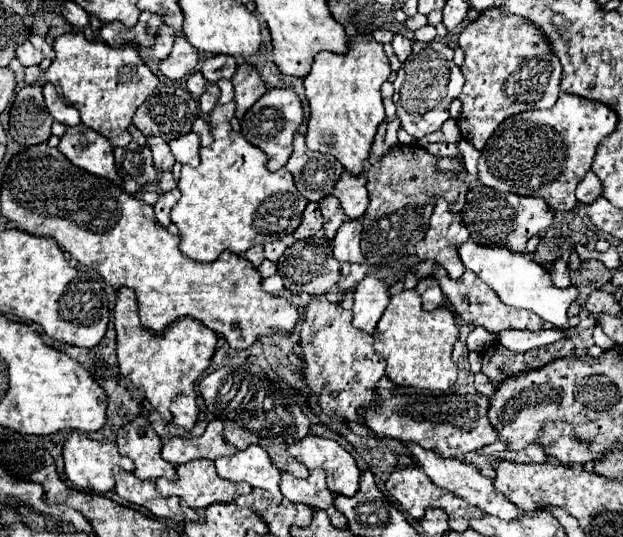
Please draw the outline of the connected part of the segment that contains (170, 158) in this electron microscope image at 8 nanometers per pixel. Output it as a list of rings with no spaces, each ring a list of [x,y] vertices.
[[[159,136],[147,138],[147,146],[149,146],[151,152],[153,152],[153,162],[155,162],[155,168],[157,168],[157,170],[167,172],[167,170],[173,168],[175,156],[171,154],[169,144],[167,144],[163,138],[159,138]]]

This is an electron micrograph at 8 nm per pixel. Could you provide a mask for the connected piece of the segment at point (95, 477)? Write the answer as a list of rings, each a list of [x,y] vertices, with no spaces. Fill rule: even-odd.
[[[71,432],[67,436],[65,448],[63,448],[63,460],[65,460],[65,474],[73,482],[73,486],[81,492],[91,492],[91,494],[103,494],[103,492],[115,490],[115,478],[113,478],[115,466],[123,466],[123,470],[131,470],[131,472],[135,468],[129,458],[123,458],[117,452],[117,444],[97,442],[79,432]]]

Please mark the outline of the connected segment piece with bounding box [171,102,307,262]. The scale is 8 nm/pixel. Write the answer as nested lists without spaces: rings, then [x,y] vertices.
[[[235,102],[219,104],[209,116],[213,144],[201,148],[201,164],[197,168],[183,166],[181,170],[181,198],[171,210],[171,220],[179,230],[179,248],[185,256],[199,262],[213,262],[221,252],[229,250],[233,254],[245,254],[255,244],[267,244],[271,240],[283,240],[295,232],[307,200],[297,192],[293,176],[281,168],[277,172],[267,170],[267,156],[249,144],[239,132],[233,132],[229,120],[235,116]]]

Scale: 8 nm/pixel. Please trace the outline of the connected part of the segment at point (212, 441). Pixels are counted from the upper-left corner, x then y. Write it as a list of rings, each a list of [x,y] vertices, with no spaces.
[[[213,420],[209,422],[205,434],[201,438],[169,438],[163,446],[163,458],[177,464],[187,464],[197,458],[209,458],[217,460],[223,456],[235,454],[237,448],[227,444],[223,438],[223,422]]]

